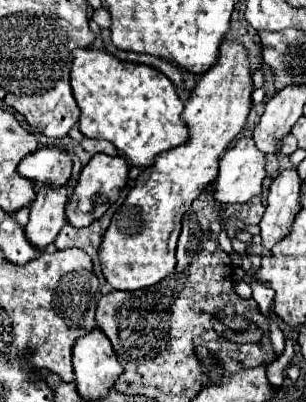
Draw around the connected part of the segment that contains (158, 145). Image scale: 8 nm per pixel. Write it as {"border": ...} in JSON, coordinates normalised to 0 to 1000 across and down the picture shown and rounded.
{"border":[[[261,119],[261,124],[242,124],[242,149],[229,169],[229,209],[235,209],[242,244],[255,254],[255,269],[268,279],[268,294],[255,303],[261,328],[281,343],[340,343],[366,353],[431,413],[484,418],[503,408],[503,393],[523,378],[608,358],[608,348],[621,343],[614,318],[595,299],[601,254],[582,244],[569,209],[536,184],[523,184],[516,174],[490,164],[392,154],[340,124]]]}

